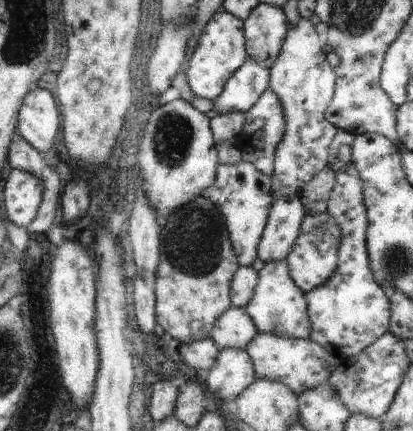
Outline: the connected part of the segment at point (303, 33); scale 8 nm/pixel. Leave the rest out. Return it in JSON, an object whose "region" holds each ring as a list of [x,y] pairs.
{"region":[[[301,18],[296,27],[289,28],[277,61],[269,71],[269,88],[277,94],[286,119],[286,130],[281,143],[276,147],[273,173],[270,176],[273,197],[280,200],[294,195],[300,196],[301,188],[308,184],[315,174],[328,168],[328,146],[338,132],[338,127],[328,122],[325,117],[335,91],[335,72],[326,59],[323,37],[316,33],[315,20],[307,21]]]}

